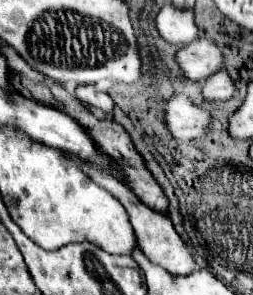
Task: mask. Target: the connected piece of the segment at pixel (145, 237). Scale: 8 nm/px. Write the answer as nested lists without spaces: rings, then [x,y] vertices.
[[[71,156],[71,158],[79,164],[79,168],[83,168],[83,172],[87,172],[87,176],[89,176],[93,182],[97,182],[99,186],[103,186],[107,192],[111,192],[111,194],[125,206],[127,216],[129,216],[129,222],[131,222],[131,226],[133,226],[133,230],[135,230],[137,246],[139,246],[139,250],[147,256],[147,260],[149,260],[151,264],[163,266],[163,268],[165,268],[169,274],[173,274],[173,276],[187,276],[187,274],[191,274],[191,272],[195,270],[197,264],[195,264],[195,260],[193,260],[193,254],[191,254],[191,250],[187,248],[187,244],[181,240],[181,236],[175,232],[169,216],[163,216],[163,214],[147,208],[131,190],[127,190],[127,186],[115,184],[115,182],[117,182],[115,178],[103,174],[101,170],[97,170],[97,168],[93,168],[93,166],[89,166],[89,164],[83,164],[83,162],[77,160],[75,156]]]

